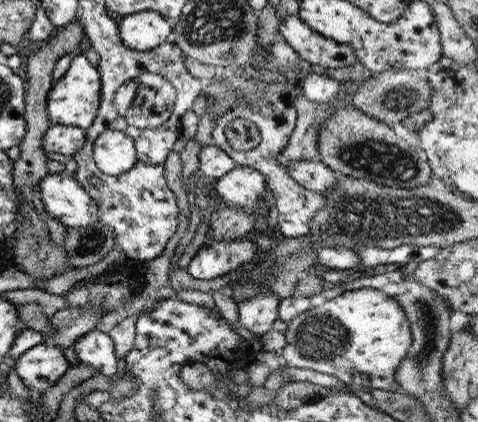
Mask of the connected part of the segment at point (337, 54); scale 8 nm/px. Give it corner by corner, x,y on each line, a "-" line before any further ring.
300,17
280,18
279,32
300,58
326,68
342,68
357,62
357,54
350,44
337,43
312,30

